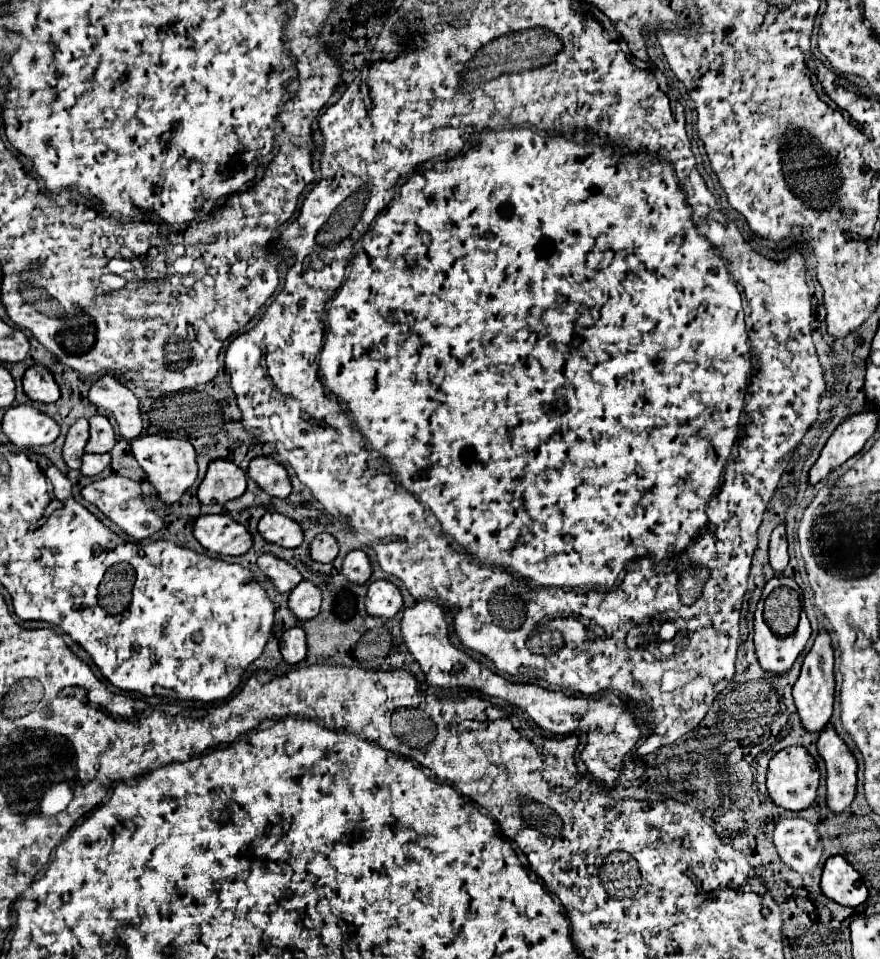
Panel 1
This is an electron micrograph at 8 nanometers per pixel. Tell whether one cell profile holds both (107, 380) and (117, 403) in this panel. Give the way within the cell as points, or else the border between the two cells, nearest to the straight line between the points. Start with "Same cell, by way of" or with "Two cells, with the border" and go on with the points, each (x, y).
Same cell, by way of (115, 393)

